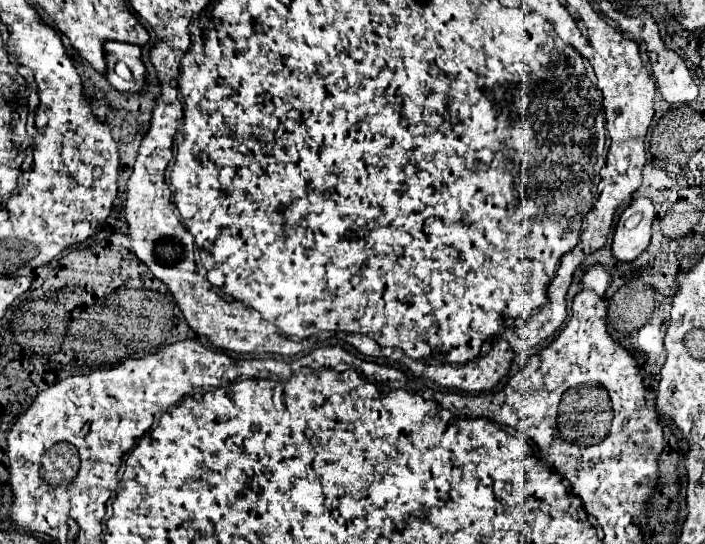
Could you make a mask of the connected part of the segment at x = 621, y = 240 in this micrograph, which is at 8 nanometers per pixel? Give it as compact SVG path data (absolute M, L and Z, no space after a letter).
M644 196L632 200L632 204L622 212L612 242L612 254L620 262L632 262L648 248L650 232L646 230L646 222L652 222L654 216L654 202Z

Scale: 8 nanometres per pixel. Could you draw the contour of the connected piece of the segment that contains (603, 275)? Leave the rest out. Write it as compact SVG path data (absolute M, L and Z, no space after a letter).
M602 264L592 266L592 268L584 274L584 278L582 278L582 286L584 286L584 288L592 288L592 290L594 290L596 294L600 294L600 296L604 296L606 288L610 286L610 282L612 282L610 270L608 270L606 266L602 266Z

